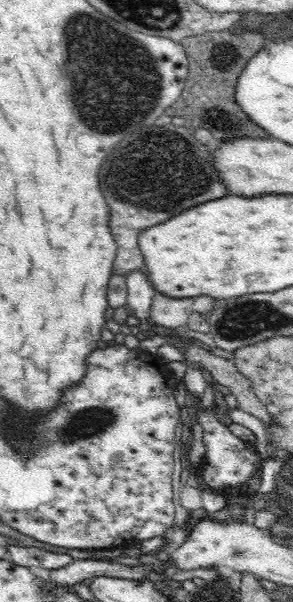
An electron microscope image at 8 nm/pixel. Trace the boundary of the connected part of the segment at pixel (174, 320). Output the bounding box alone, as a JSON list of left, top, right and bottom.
[150,290,217,328]

